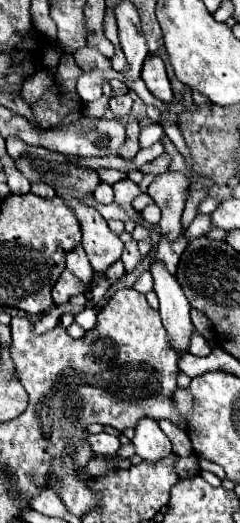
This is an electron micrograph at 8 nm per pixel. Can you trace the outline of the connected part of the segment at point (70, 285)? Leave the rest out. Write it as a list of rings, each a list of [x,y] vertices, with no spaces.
[[[64,270],[56,286],[52,288],[52,298],[54,298],[54,304],[64,304],[70,296],[86,294],[86,290],[88,290],[88,284],[82,284],[78,278],[74,278],[74,274],[70,274],[70,270]]]

